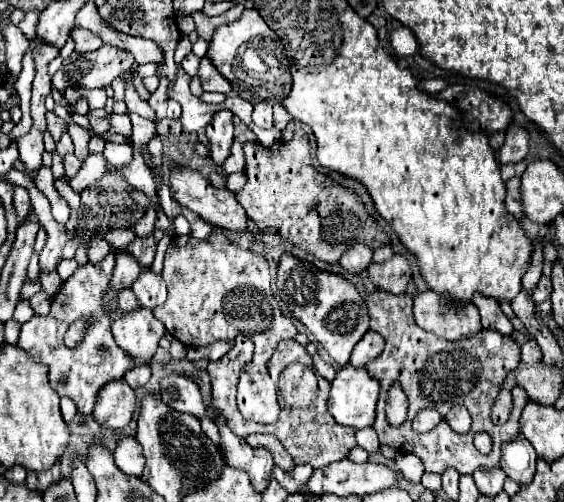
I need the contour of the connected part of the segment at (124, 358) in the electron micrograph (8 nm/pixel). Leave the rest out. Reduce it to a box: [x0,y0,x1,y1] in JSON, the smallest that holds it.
[19,254,137,414]

